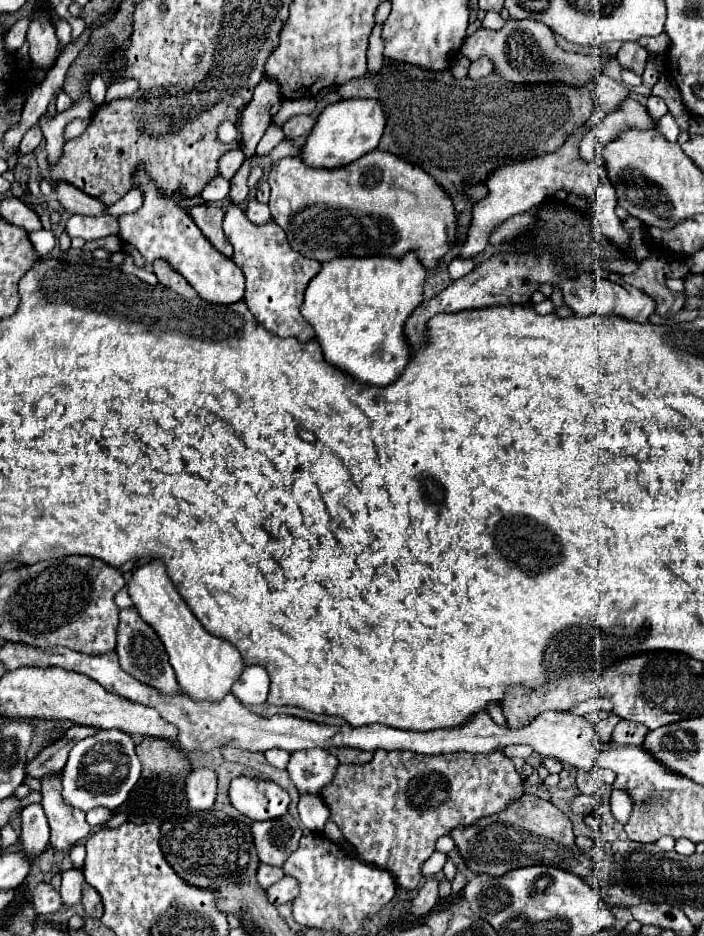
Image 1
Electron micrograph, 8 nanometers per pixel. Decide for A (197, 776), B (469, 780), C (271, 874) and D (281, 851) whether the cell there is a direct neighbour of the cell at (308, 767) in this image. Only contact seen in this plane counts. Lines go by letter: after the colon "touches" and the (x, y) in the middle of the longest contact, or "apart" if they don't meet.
A: apart
B: touches (331, 779)
C: apart
D: apart

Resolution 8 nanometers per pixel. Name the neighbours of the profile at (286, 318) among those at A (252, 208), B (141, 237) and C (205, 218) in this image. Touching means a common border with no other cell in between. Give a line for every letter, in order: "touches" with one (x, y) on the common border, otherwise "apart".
A: touches (254, 222)
B: touches (243, 275)
C: touches (226, 236)

